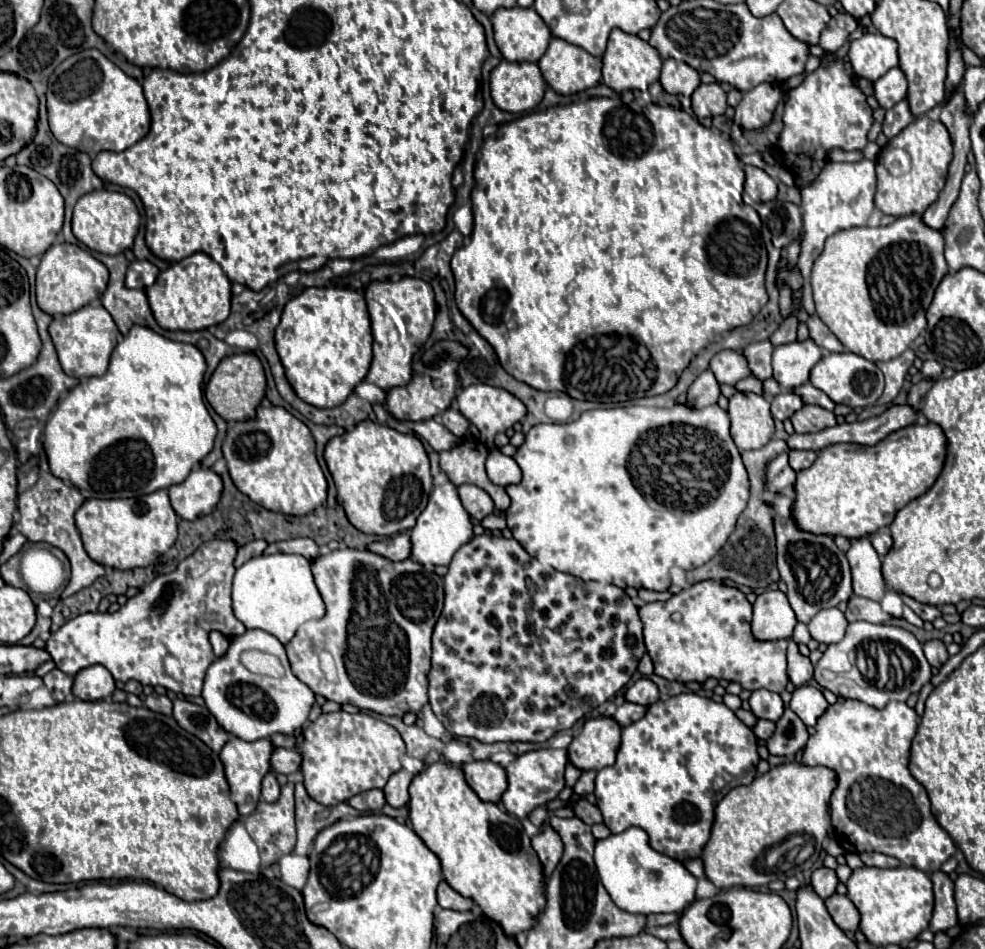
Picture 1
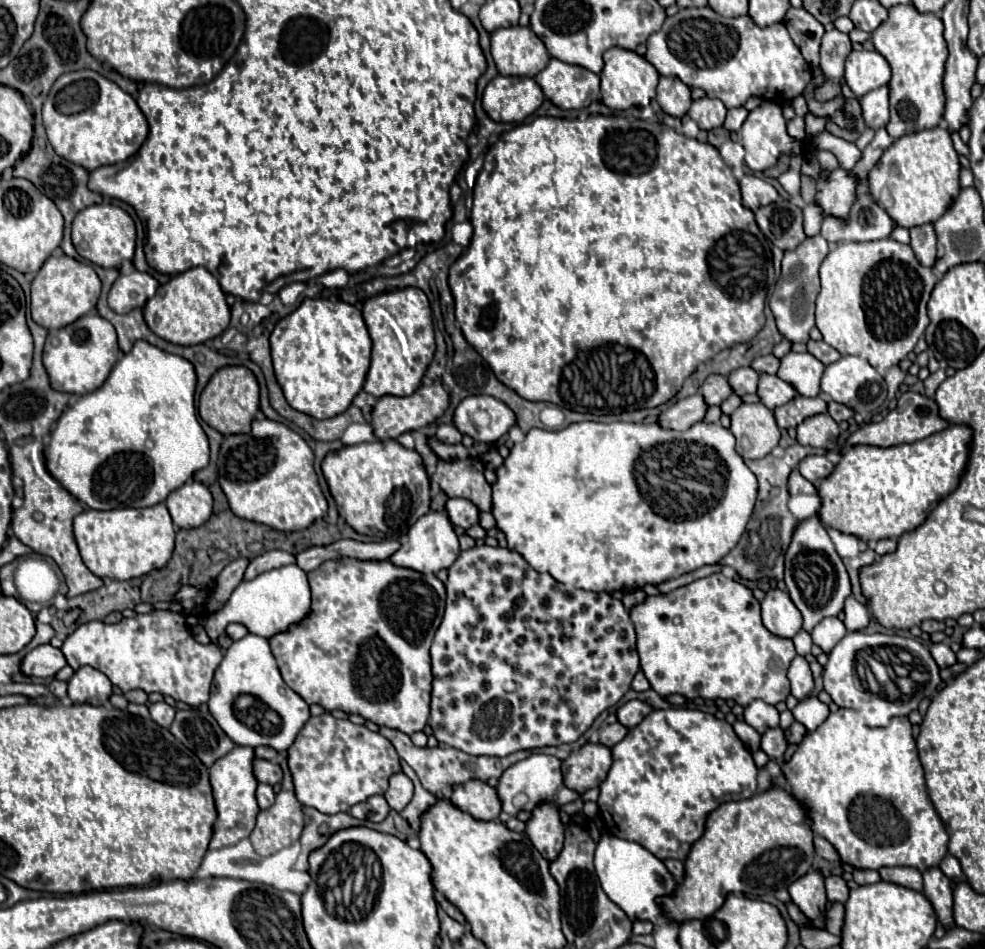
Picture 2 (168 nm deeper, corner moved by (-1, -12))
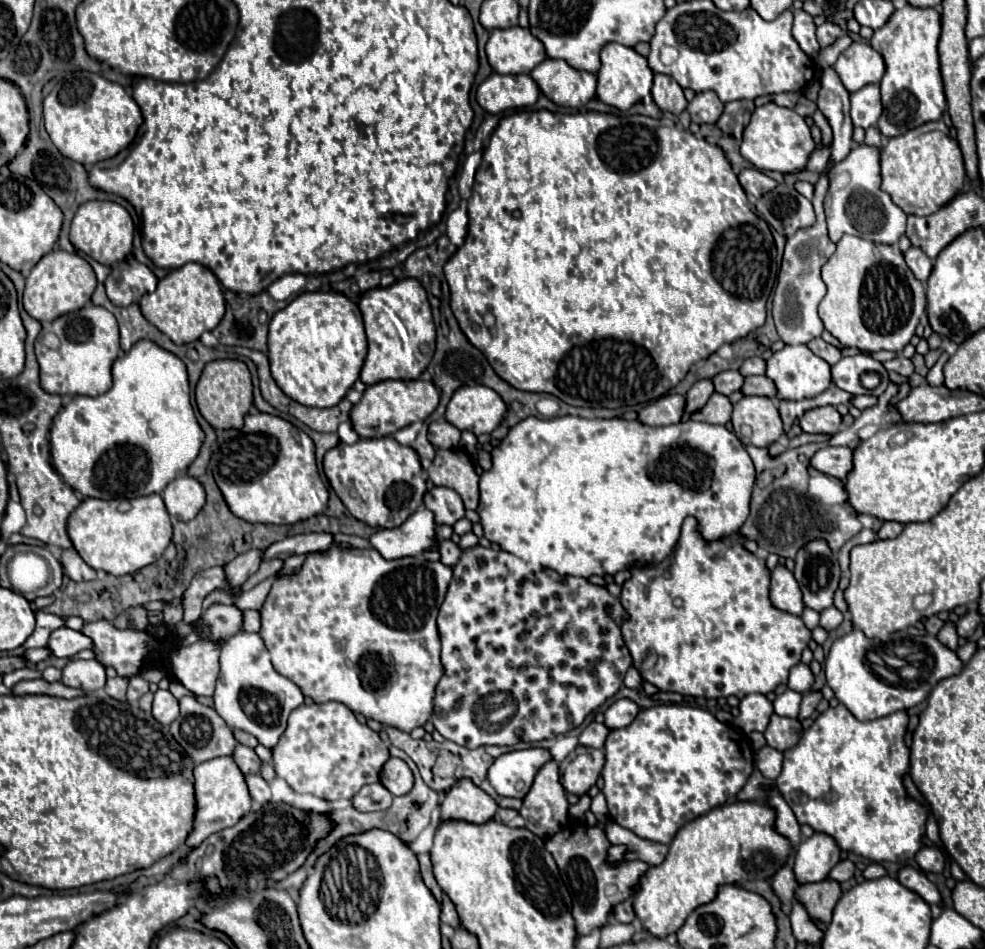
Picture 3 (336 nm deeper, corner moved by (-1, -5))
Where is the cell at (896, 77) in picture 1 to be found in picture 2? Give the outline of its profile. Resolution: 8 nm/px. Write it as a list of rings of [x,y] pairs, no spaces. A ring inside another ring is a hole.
[[[878,87],[862,97],[862,115],[868,127],[878,129],[890,121],[890,109],[888,109],[888,99],[890,99],[890,89],[888,87]]]

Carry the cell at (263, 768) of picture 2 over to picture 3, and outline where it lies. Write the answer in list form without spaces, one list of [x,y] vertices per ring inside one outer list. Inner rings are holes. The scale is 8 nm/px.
[[[238,744],[238,746],[234,748],[232,758],[234,758],[234,762],[238,764],[238,768],[240,768],[244,774],[256,774],[256,772],[260,770],[260,766],[262,766],[262,762],[258,760],[256,752],[254,752],[252,748],[242,746],[242,744]]]

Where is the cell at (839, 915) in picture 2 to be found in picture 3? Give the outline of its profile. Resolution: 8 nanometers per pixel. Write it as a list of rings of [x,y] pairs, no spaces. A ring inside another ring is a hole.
[[[826,878],[818,884],[800,884],[794,892],[794,898],[808,910],[814,920],[828,926],[840,894],[840,884],[836,880]]]

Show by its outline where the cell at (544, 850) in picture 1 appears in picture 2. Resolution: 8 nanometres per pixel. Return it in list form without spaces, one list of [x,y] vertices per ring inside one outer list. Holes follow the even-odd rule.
[[[538,805],[526,823],[526,835],[546,861],[554,861],[564,847],[564,827],[556,805]]]

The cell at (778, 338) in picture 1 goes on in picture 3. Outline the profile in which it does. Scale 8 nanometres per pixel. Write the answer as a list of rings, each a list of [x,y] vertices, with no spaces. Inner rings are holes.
[[[754,356],[754,358],[748,358],[740,370],[738,370],[742,376],[752,376],[752,374],[764,374],[766,372],[766,362],[760,358],[760,356]]]

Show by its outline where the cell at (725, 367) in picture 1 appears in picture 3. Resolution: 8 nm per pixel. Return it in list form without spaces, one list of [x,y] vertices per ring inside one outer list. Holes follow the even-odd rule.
[[[698,380],[688,392],[686,392],[686,406],[684,406],[684,412],[688,412],[688,414],[692,414],[692,412],[696,412],[696,410],[700,410],[706,402],[708,402],[708,398],[714,394],[714,386],[712,386],[712,382],[710,380]]]

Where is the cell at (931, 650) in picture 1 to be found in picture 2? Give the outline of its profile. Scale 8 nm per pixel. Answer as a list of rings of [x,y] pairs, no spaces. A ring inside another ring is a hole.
[[[934,643],[930,645],[930,653],[932,653],[932,659],[938,663],[940,669],[946,669],[946,667],[952,667],[956,663],[956,655],[954,651],[944,645],[944,643]]]

